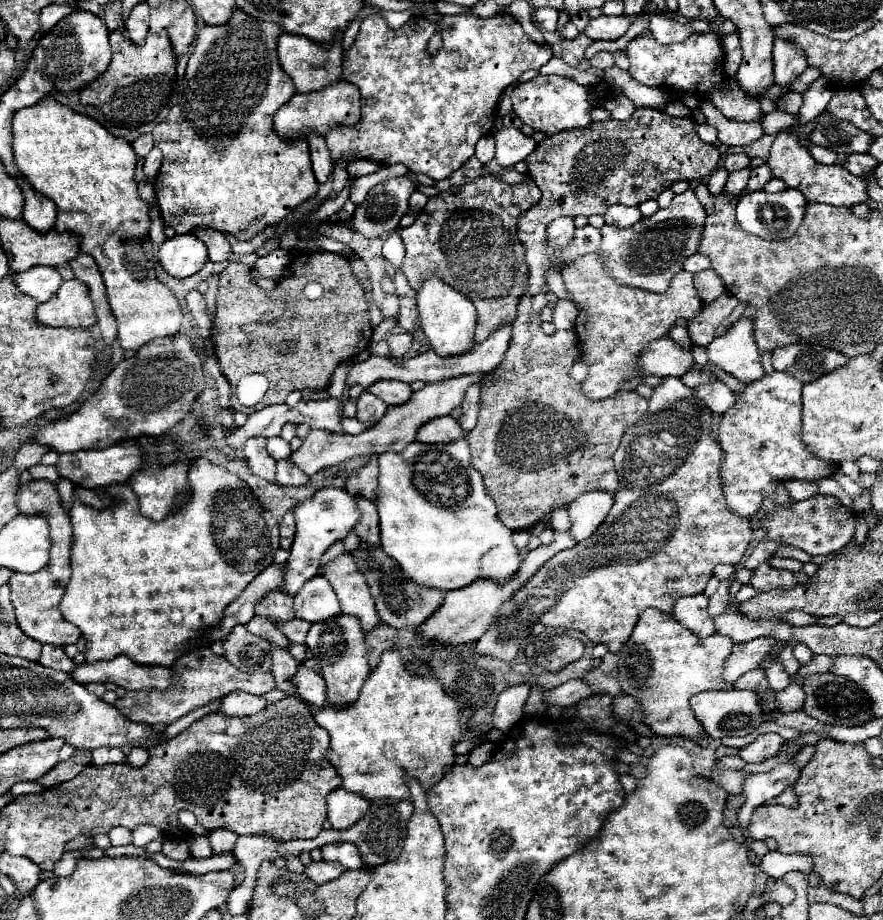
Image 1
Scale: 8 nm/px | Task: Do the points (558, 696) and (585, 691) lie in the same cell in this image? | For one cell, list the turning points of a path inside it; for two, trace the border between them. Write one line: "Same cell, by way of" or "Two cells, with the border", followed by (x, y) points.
Same cell, by way of (568, 688)

